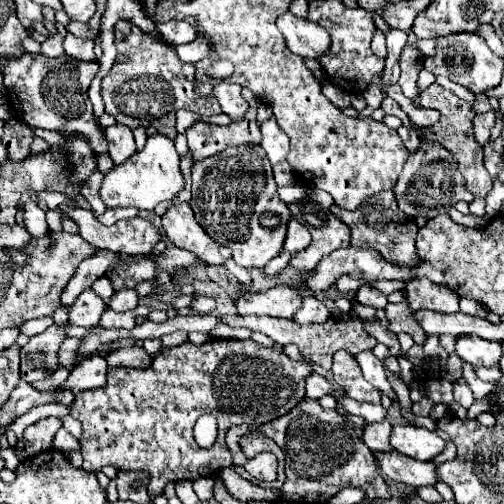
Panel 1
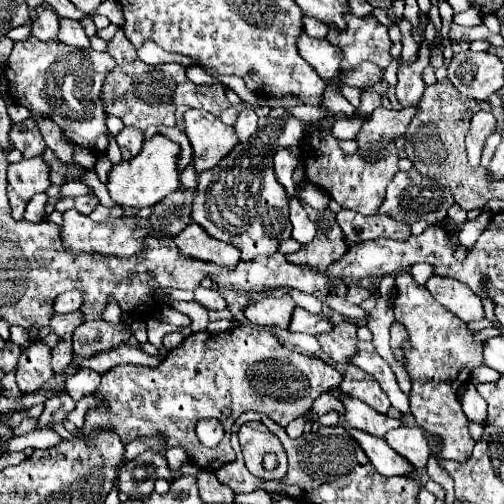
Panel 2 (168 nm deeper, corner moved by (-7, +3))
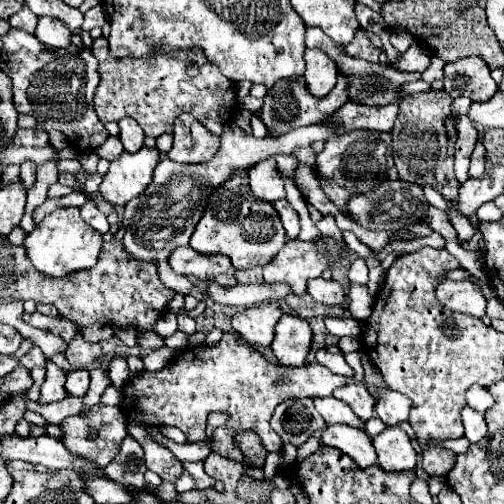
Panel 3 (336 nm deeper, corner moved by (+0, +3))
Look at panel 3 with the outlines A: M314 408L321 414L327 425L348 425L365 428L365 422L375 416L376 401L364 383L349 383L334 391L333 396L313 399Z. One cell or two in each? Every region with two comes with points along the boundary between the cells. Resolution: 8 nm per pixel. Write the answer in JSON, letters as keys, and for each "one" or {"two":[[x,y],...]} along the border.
{"A":{"two":[[333,397],[344,402],[364,422]]}}

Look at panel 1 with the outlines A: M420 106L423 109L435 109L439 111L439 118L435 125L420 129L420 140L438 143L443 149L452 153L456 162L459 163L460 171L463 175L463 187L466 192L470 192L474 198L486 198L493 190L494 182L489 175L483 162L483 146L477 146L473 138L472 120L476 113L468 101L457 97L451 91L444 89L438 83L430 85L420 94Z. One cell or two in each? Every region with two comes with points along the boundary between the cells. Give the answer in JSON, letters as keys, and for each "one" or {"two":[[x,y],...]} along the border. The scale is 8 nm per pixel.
{"A":"one"}

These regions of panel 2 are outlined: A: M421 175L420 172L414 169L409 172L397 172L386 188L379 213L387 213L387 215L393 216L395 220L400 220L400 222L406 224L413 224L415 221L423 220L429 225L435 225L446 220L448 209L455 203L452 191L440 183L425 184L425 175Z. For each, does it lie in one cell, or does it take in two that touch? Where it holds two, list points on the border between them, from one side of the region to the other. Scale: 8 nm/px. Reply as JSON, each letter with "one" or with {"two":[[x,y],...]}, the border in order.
{"A":"one"}

